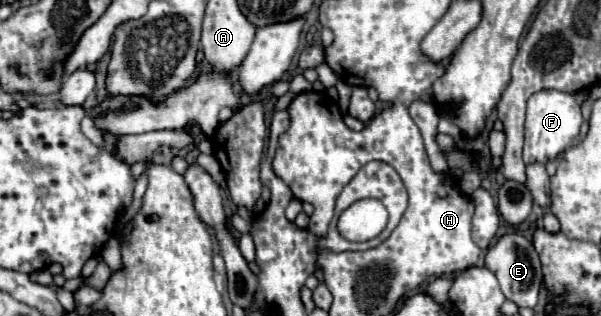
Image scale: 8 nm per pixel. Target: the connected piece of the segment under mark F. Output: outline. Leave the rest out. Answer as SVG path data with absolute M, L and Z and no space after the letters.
M544 89L540 93L534 93L528 99L528 111L526 111L526 141L524 141L524 163L542 163L554 161L562 151L572 147L580 137L580 127L584 123L582 109L576 103L574 95Z

